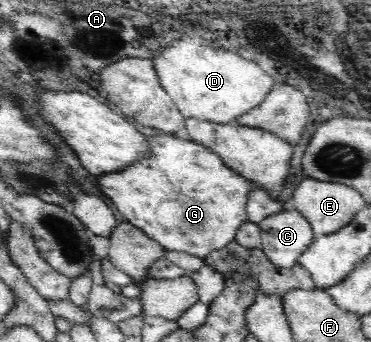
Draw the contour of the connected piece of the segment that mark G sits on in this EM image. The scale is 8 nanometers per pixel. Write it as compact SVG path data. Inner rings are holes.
M157 134L149 136L151 157L120 172L98 176L103 195L111 199L127 223L143 230L158 241L166 251L179 251L206 258L211 252L223 249L236 238L239 228L247 221L247 193L257 189L255 183L230 170L221 158L207 147L181 139L177 135Z

